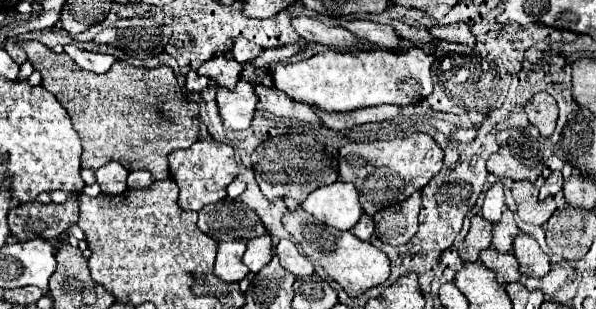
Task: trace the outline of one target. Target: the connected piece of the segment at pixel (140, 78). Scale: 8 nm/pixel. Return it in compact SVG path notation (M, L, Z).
M21 40L17 42L33 68L41 74L41 86L47 88L67 110L71 116L73 128L77 130L83 154L81 154L81 170L99 170L105 162L117 160L121 166L125 166L129 172L133 170L149 170L153 180L165 180L169 178L169 152L177 148L189 148L197 140L199 132L199 106L185 98L181 86L177 84L177 78L169 66L157 66L157 68L137 68L129 62L117 60L105 74L93 74L87 70L81 70L65 52L55 54L47 46L35 42L35 40Z

